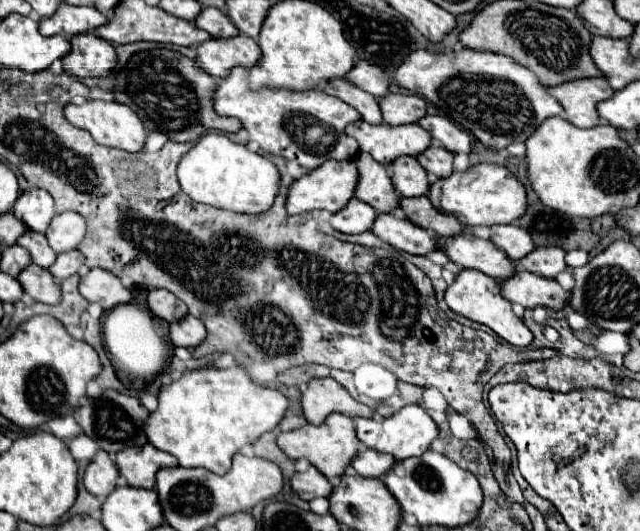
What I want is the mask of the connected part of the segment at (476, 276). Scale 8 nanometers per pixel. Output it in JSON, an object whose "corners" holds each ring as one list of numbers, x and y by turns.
{"corners":[[462,269,454,283,448,285,446,293,444,293,444,299,446,299,446,305,462,315,462,317,468,317,470,321,476,321,476,323,482,323,486,327,490,327,498,337,502,337,504,341,508,341,510,345,514,347,528,347,532,343,532,333,530,329,516,317,516,313,512,311,512,305,500,295,500,287,498,287,498,281,490,279,488,275,484,275,482,271,476,271,476,269]]}

